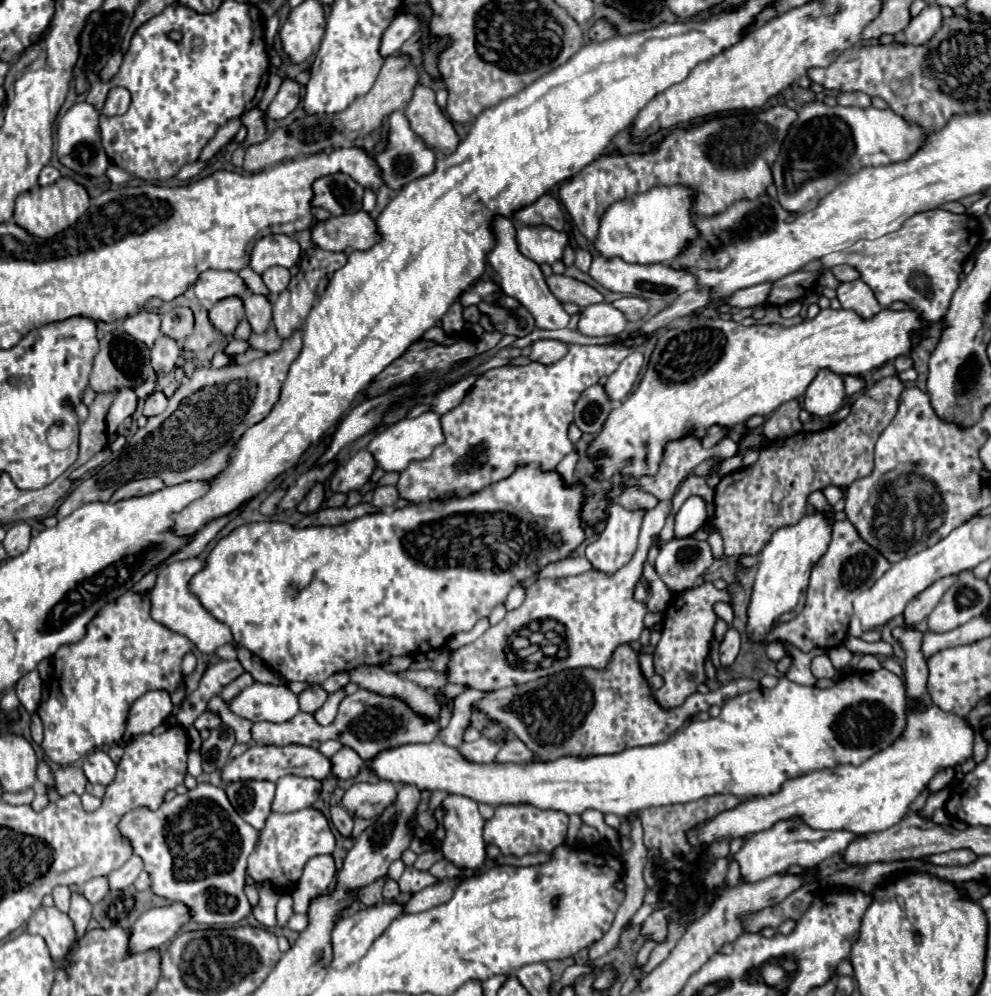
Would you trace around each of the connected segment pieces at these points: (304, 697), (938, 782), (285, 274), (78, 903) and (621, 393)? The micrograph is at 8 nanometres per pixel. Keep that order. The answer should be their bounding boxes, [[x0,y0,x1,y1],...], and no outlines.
[[298,685,328,713],[928,769,954,793],[262,267,290,297],[68,893,92,937],[604,351,644,403]]

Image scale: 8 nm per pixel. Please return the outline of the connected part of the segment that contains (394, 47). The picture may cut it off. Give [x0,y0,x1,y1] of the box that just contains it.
[380,13,420,57]

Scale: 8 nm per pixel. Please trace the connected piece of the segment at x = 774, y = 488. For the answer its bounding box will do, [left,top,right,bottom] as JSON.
[710,377,904,557]

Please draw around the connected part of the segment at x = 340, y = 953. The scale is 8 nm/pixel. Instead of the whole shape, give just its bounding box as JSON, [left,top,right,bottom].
[328,903,402,969]

